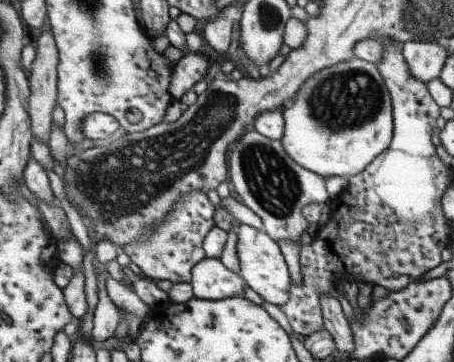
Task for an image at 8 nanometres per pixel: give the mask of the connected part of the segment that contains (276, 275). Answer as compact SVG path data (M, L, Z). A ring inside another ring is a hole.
M240 224L238 229L239 243L238 256L240 256L240 271L249 287L255 290L267 302L281 307L290 301L290 287L293 277L281 245L264 230L258 230L252 225Z

